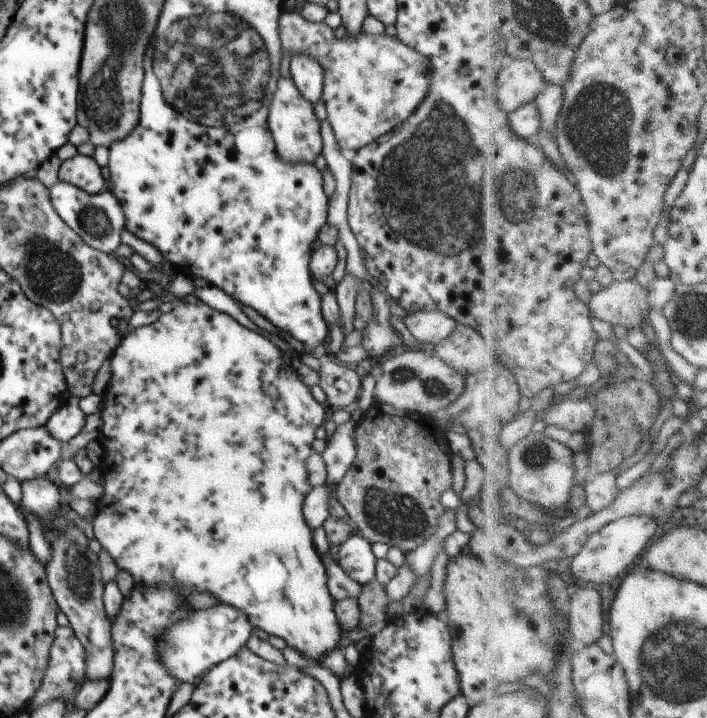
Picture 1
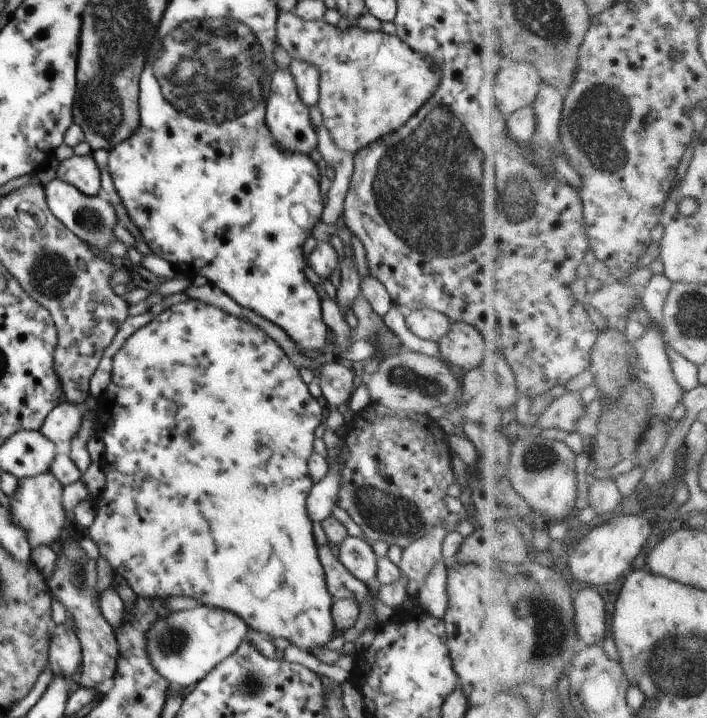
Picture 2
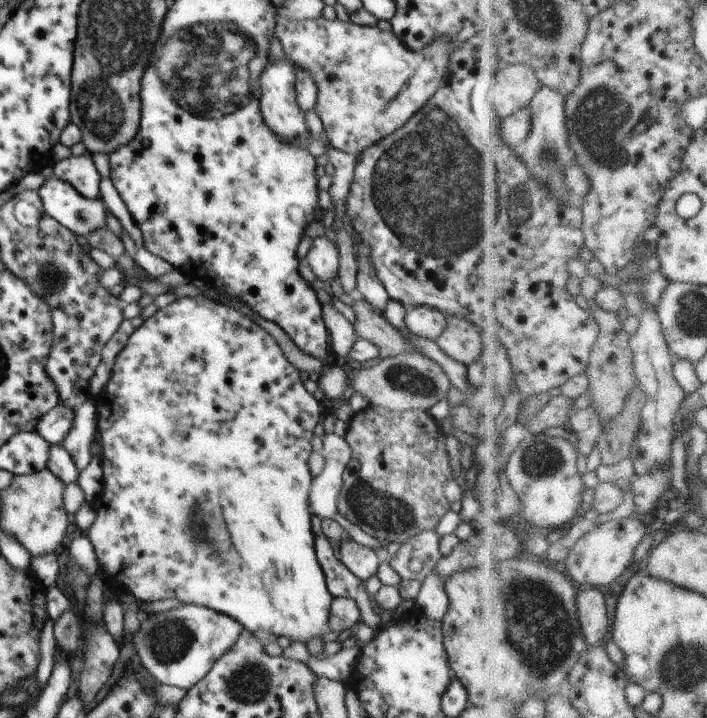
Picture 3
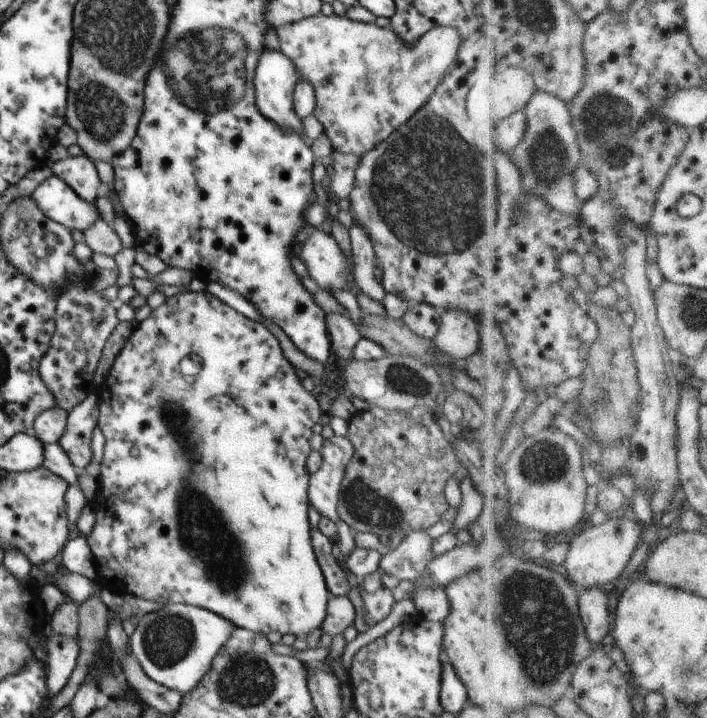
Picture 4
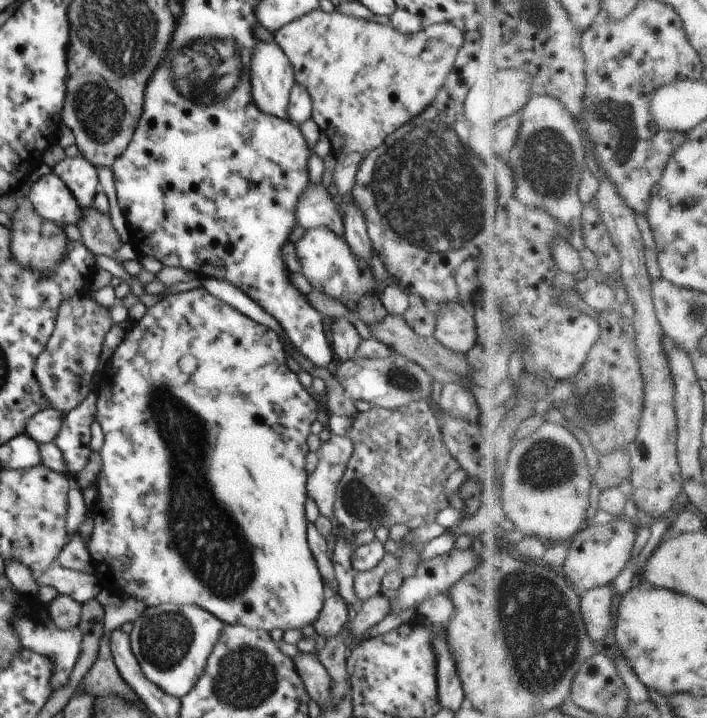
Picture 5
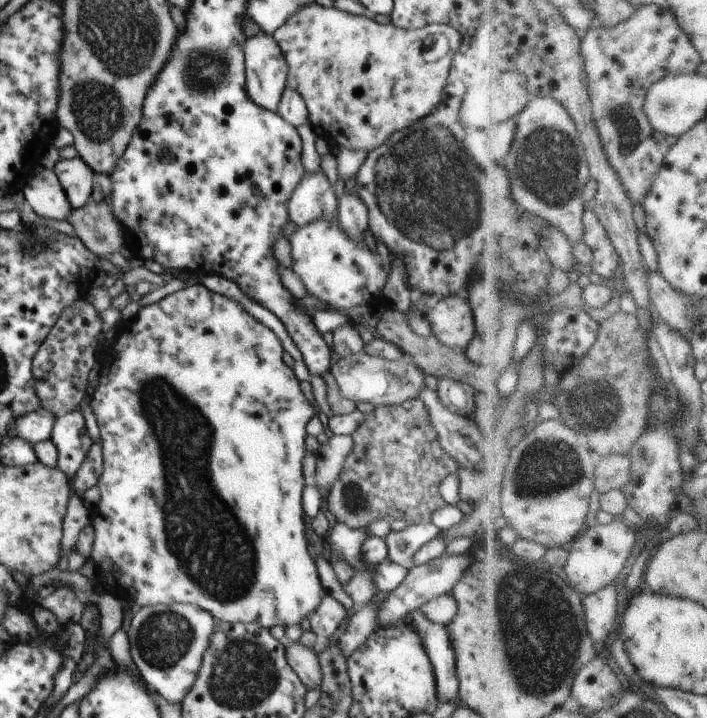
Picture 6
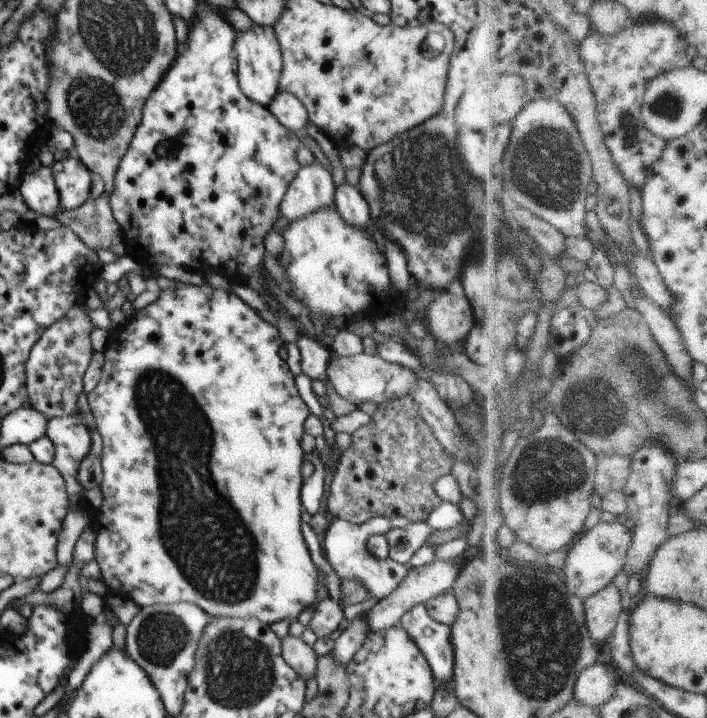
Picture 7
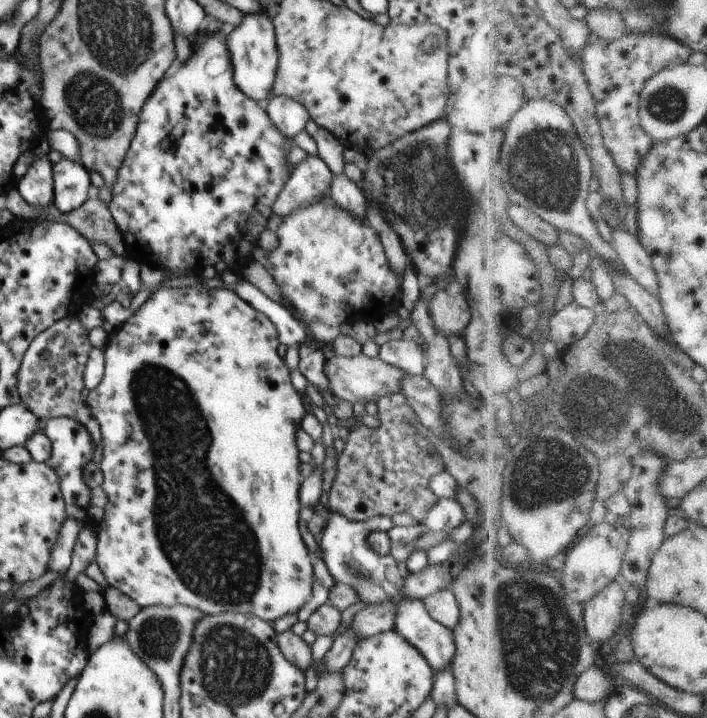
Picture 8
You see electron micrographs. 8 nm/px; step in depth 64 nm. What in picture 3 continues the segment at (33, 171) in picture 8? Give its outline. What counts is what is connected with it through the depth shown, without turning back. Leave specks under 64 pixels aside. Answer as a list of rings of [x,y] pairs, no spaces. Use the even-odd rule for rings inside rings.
[[[55,176],[46,179],[38,192],[43,202],[44,212],[76,236],[88,238],[95,230],[107,226],[109,209],[101,196],[86,198],[70,183]]]

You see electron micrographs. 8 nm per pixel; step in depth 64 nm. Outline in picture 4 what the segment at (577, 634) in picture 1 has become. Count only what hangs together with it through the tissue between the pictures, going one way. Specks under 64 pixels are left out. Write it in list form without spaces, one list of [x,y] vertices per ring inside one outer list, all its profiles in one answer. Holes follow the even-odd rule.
[[[600,587],[583,591],[581,596],[581,612],[587,624],[588,637],[597,646],[602,645],[604,638],[612,632],[610,624],[610,606],[608,594]]]

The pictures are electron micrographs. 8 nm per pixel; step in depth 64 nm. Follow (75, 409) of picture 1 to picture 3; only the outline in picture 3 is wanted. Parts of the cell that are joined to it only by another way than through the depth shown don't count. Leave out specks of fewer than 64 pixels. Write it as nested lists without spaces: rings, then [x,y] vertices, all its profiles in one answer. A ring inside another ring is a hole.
[[[59,402],[38,421],[36,431],[49,445],[60,444],[70,432],[74,417],[74,410]]]

